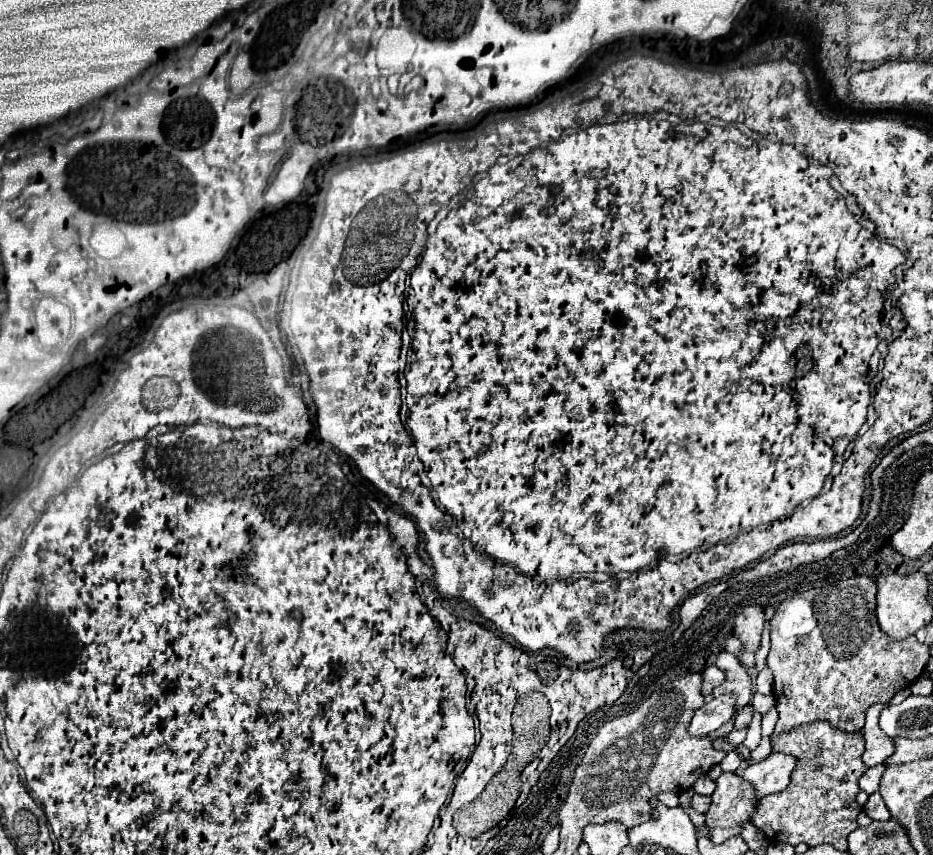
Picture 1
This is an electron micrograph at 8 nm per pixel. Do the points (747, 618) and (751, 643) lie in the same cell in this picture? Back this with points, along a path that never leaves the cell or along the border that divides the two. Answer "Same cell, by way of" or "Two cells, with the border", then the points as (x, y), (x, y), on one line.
Same cell, by way of (750, 631)

